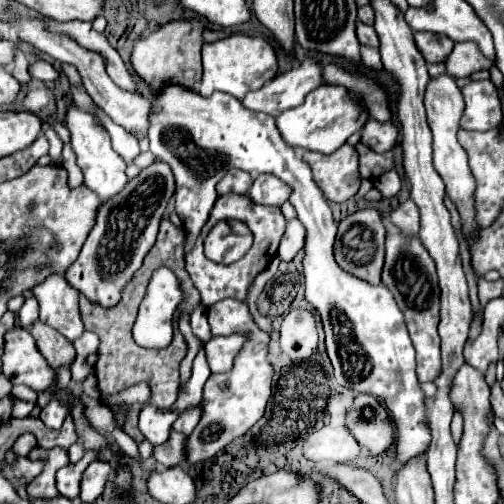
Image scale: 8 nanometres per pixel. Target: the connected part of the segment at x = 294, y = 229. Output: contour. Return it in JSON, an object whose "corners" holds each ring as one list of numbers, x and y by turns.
{"corners":[[290,219,286,223,286,231,282,235,280,247,278,247,278,257,282,261,292,261,296,257,296,253,304,247,304,225,298,219]]}

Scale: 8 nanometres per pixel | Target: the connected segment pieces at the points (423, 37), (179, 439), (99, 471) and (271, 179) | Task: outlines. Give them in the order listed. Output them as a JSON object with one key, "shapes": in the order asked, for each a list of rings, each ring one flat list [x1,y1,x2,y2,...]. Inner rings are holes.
{"shapes":[[[426,31,414,33,414,41,416,41,416,47,420,49,420,53,424,55,424,59,426,59,428,63,444,61,444,57,446,57,446,55,452,51,452,47,454,47,454,41,448,39,446,35,426,33]],[[172,431,170,441,154,447,154,459,164,467,176,467,186,459,184,449,186,449,186,437,182,433]],[[92,461,84,475,82,475,82,483,80,483,80,501,82,503,92,503,96,501,102,491,104,491,104,485,108,481,112,473,112,467,110,465,104,465,104,461]],[[256,175,248,197,258,205,276,205,280,207,288,199,288,185,284,185,276,175]]]}

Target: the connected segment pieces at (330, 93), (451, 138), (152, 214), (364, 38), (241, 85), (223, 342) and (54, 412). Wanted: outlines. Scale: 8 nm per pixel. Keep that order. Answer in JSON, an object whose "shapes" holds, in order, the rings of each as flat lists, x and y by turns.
{"shapes":[[[320,85,312,93,308,93,304,105,280,113,276,117,276,125,282,131,282,137,284,141,288,141,288,145,318,153,332,153,334,149,344,145,352,133,360,131,366,119,368,113,358,95,348,95,344,87]],[[438,75,436,79,430,79,426,85,426,93,424,93,424,107,426,107,426,117,428,117,428,127,432,131,432,153,434,153,434,169,438,171,438,175,442,177,444,185,446,185,446,193,450,195,450,199,456,203,460,217,462,217,462,225,464,225,464,237,468,241,470,233,474,233,478,229,476,221,474,221,474,177,468,169,468,159,466,153,462,149,462,145,456,139,456,131,460,127,460,117,464,111,464,97,456,85,456,81,450,75]],[[154,163,132,179,108,205,100,205,96,227,90,231,78,259,64,273,66,281,88,301,100,307,114,307,122,289,140,269,146,253,152,249,164,209,174,195,174,177,168,163]],[[358,23,356,33,358,33,358,39,360,39,362,45,376,47,376,49,380,47,380,39,378,39,378,33,376,33,374,27,368,27,368,25,364,25,364,23]],[[230,35,214,43,204,43,202,63,204,71,198,91,202,97,210,97,214,91,222,91,236,99,242,99,244,93,264,87,278,71,278,61,272,45,260,37,248,37,248,35]],[[230,335,230,337,212,337,204,345,204,353,210,365,212,373,226,373,232,369,232,361,236,353,240,351,240,345,244,345,244,337]],[[52,399,52,401,42,409,40,419,44,421,46,427,50,427,50,429,60,429,62,423,64,423,64,419,66,419,66,415,68,415,68,409,64,409,64,405,60,405,60,401]]]}

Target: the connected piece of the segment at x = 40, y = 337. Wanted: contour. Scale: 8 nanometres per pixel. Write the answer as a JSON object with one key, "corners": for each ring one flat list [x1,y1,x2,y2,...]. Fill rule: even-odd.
{"corners":[[34,321,28,333,34,337,38,351,44,355,48,365,52,365,52,369,58,369,62,365,68,365,68,367,72,365,74,347,66,337,60,337,56,329,52,329,50,325,44,325,42,321]]}

